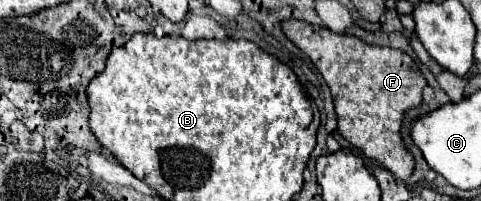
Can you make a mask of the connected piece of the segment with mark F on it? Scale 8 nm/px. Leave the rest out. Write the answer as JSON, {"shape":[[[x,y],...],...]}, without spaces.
{"shape":[[[298,19],[284,21],[282,29],[288,39],[310,57],[328,83],[338,115],[338,133],[366,157],[378,161],[398,179],[406,181],[416,161],[402,141],[400,129],[406,111],[420,107],[422,89],[426,87],[426,79],[416,61],[398,49],[368,45],[354,35],[338,35],[326,27]]]}

